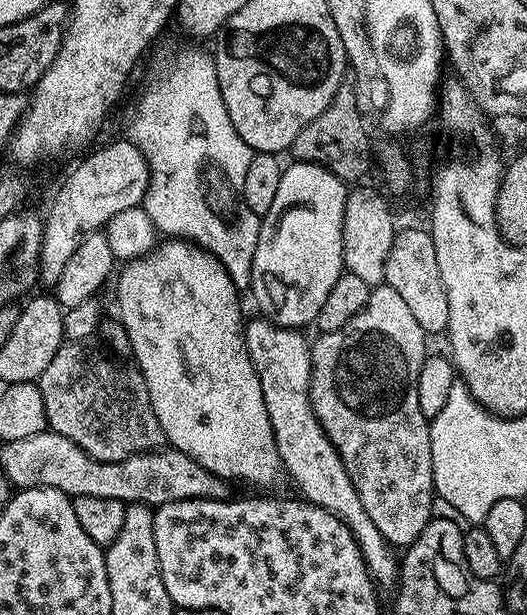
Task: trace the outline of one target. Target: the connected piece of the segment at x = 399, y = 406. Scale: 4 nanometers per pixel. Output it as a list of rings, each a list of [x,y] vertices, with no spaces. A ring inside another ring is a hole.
[[[377,285],[370,290],[365,307],[345,325],[334,331],[320,332],[316,337],[318,339],[314,338],[311,343],[309,376],[309,404],[314,417],[347,469],[357,496],[366,503],[367,517],[375,521],[375,529],[379,529],[387,543],[396,539],[397,547],[408,546],[417,540],[435,515],[431,504],[421,503],[435,491],[430,420],[419,409],[419,369],[423,369],[427,358],[427,332],[415,321],[411,309],[395,289]],[[385,498],[398,499],[401,503],[381,503]]]

